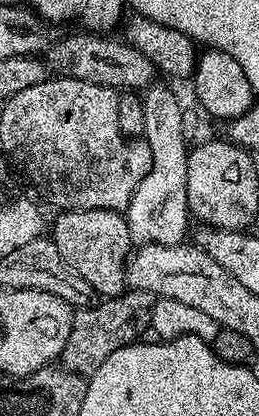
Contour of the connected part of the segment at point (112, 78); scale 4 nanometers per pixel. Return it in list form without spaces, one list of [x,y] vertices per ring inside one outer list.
[[[101,33],[81,34],[85,35],[69,35],[66,39],[59,40],[58,43],[57,40],[50,42],[49,46],[45,48],[43,59],[50,72],[61,77],[91,81],[95,85],[103,85],[114,89],[148,89],[154,86],[156,79],[153,78],[158,78],[159,75],[157,68],[151,61],[147,61],[147,57],[143,57],[143,53],[139,53],[139,49],[135,49],[131,44],[125,42],[124,38],[109,39],[113,37],[106,37]]]

